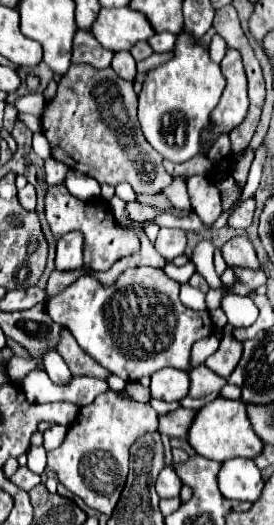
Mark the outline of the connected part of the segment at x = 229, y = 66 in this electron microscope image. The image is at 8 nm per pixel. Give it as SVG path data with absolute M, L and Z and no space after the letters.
M229 48L221 62L221 70L227 78L227 86L223 90L219 106L211 112L209 128L201 134L205 152L215 144L215 140L221 134L231 134L231 130L237 128L245 120L247 110L249 110L247 78L245 78L241 54L237 54L237 50L233 50L233 48Z

